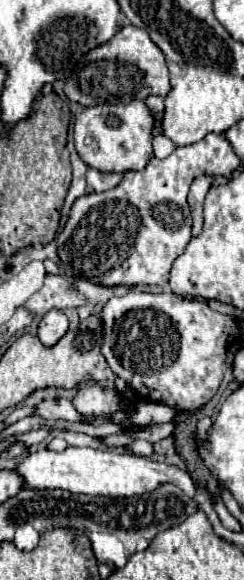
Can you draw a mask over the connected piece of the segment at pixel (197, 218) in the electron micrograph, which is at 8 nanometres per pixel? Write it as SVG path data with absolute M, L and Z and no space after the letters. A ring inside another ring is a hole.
M195 180L191 184L189 192L189 206L191 206L191 216L193 216L193 236L201 234L203 228L203 200L209 190L213 180Z

